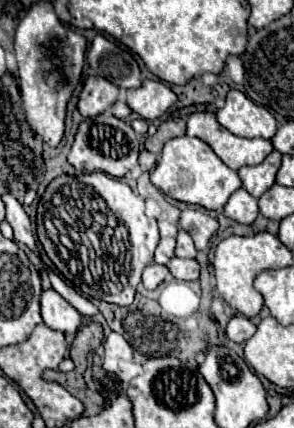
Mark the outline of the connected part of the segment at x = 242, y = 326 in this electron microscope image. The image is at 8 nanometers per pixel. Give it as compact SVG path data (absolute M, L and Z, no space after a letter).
M234 315L226 327L226 335L236 343L246 343L254 333L256 333L256 325L244 315Z

